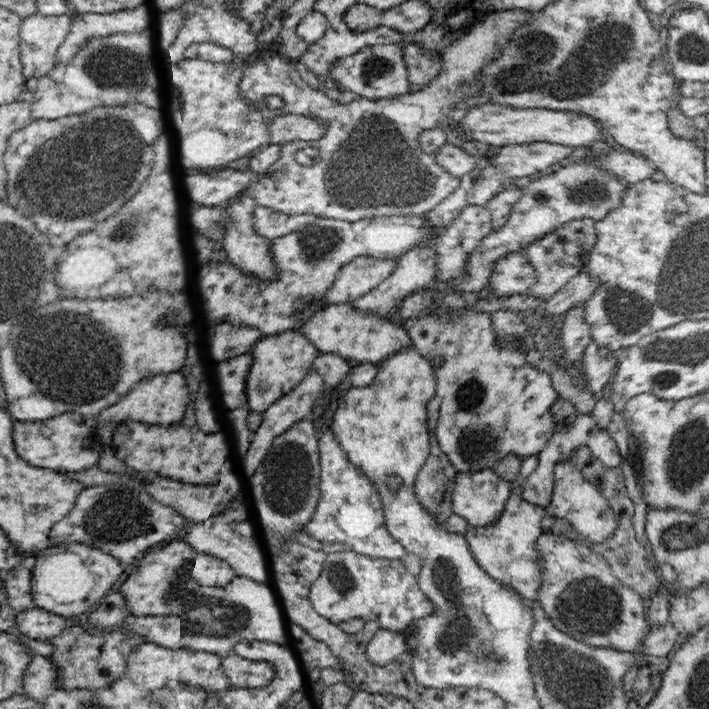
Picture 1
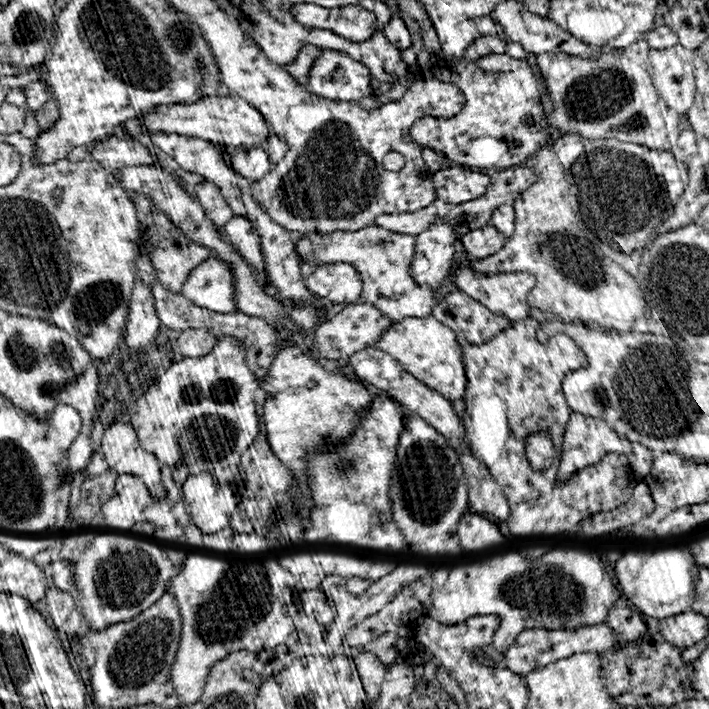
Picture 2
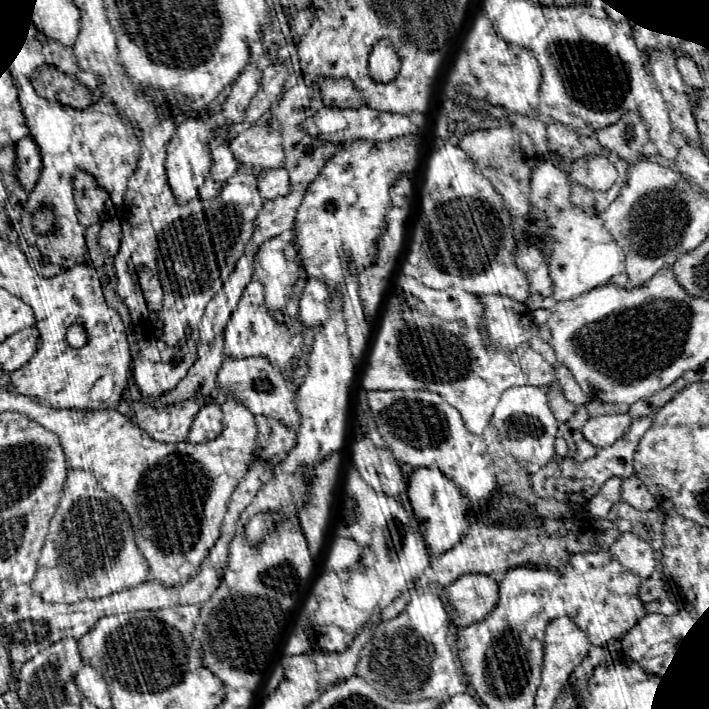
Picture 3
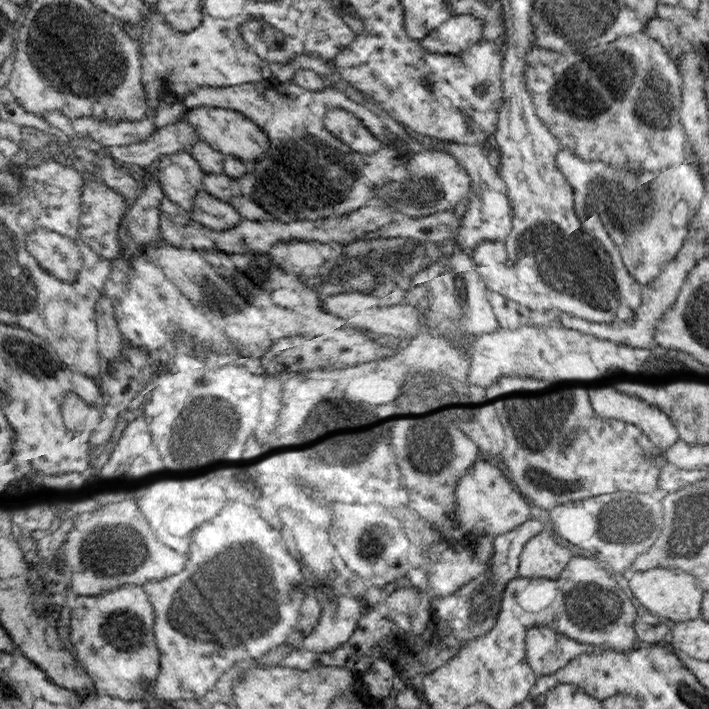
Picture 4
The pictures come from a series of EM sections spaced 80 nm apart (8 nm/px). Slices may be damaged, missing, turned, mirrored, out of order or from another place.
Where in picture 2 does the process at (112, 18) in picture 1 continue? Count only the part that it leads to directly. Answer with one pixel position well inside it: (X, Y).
(539, 35)

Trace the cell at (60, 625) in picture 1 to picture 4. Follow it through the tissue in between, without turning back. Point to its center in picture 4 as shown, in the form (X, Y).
(705, 641)

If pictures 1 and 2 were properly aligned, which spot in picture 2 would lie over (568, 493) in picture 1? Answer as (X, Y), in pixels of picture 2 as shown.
(129, 502)

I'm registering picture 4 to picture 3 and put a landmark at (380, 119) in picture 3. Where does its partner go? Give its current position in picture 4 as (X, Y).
(113, 276)

